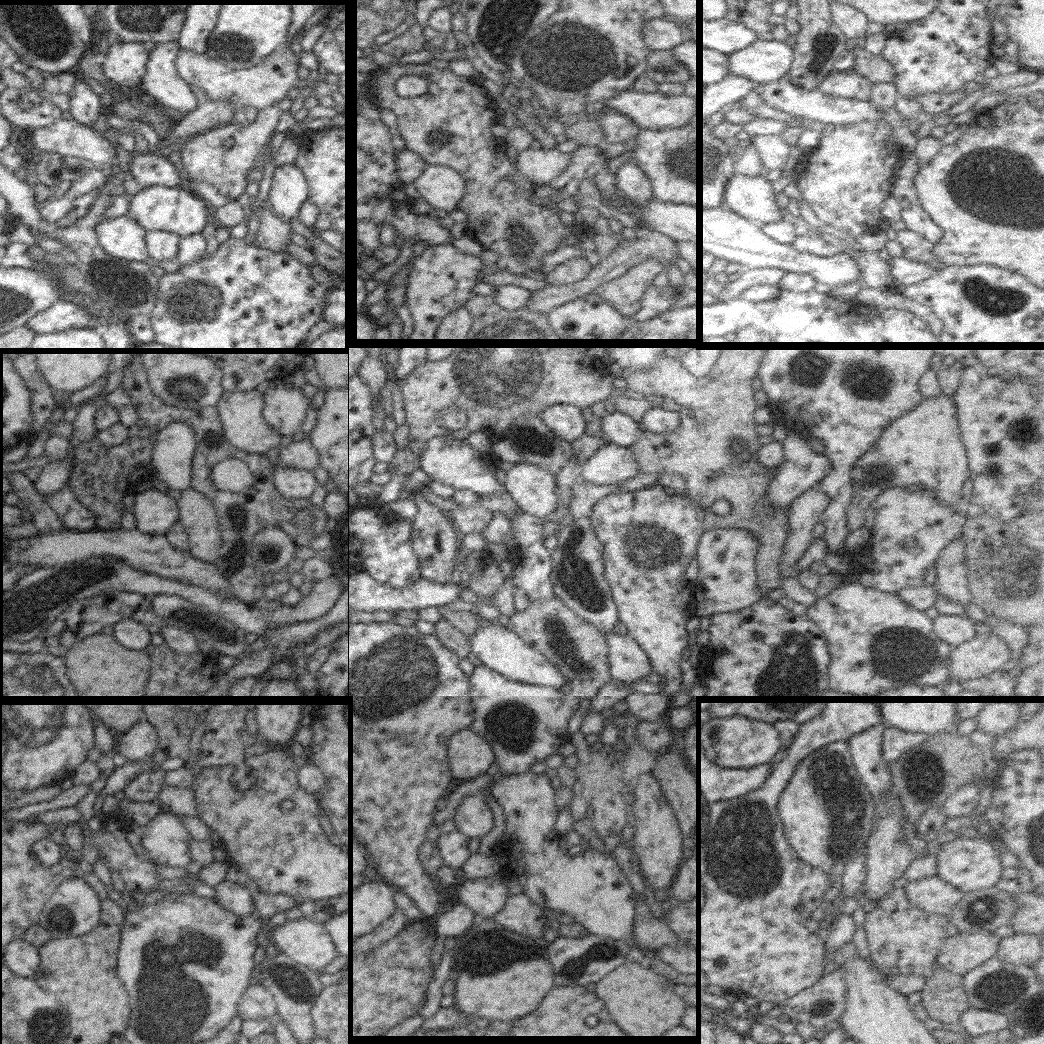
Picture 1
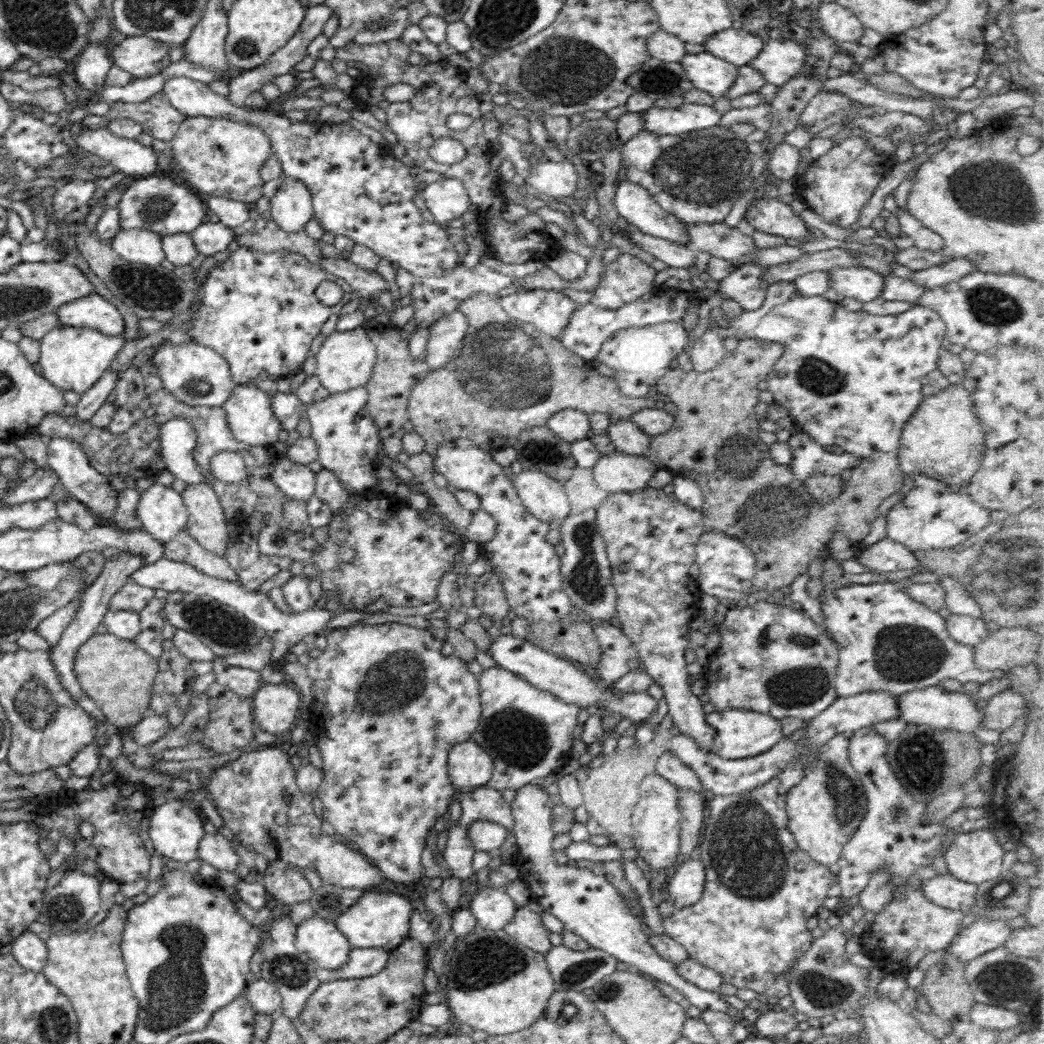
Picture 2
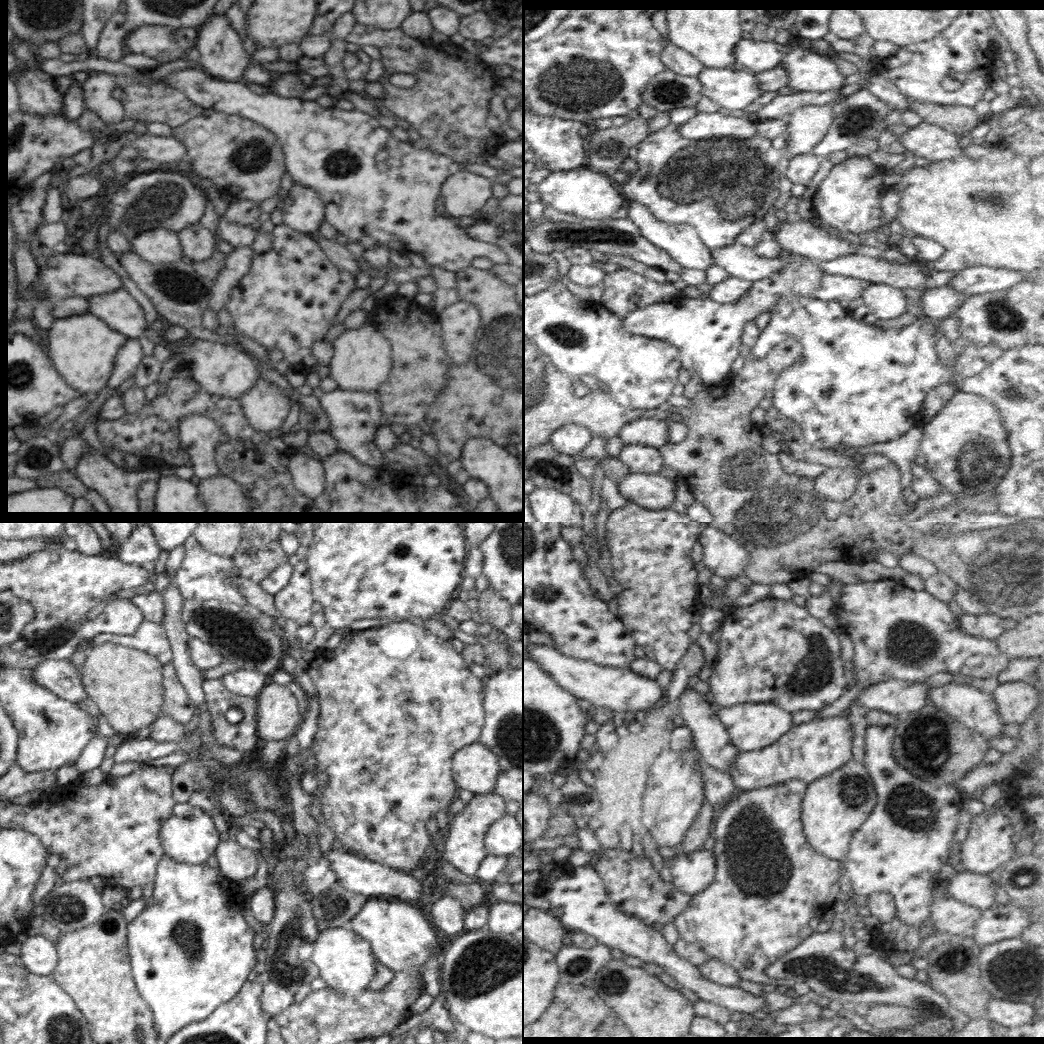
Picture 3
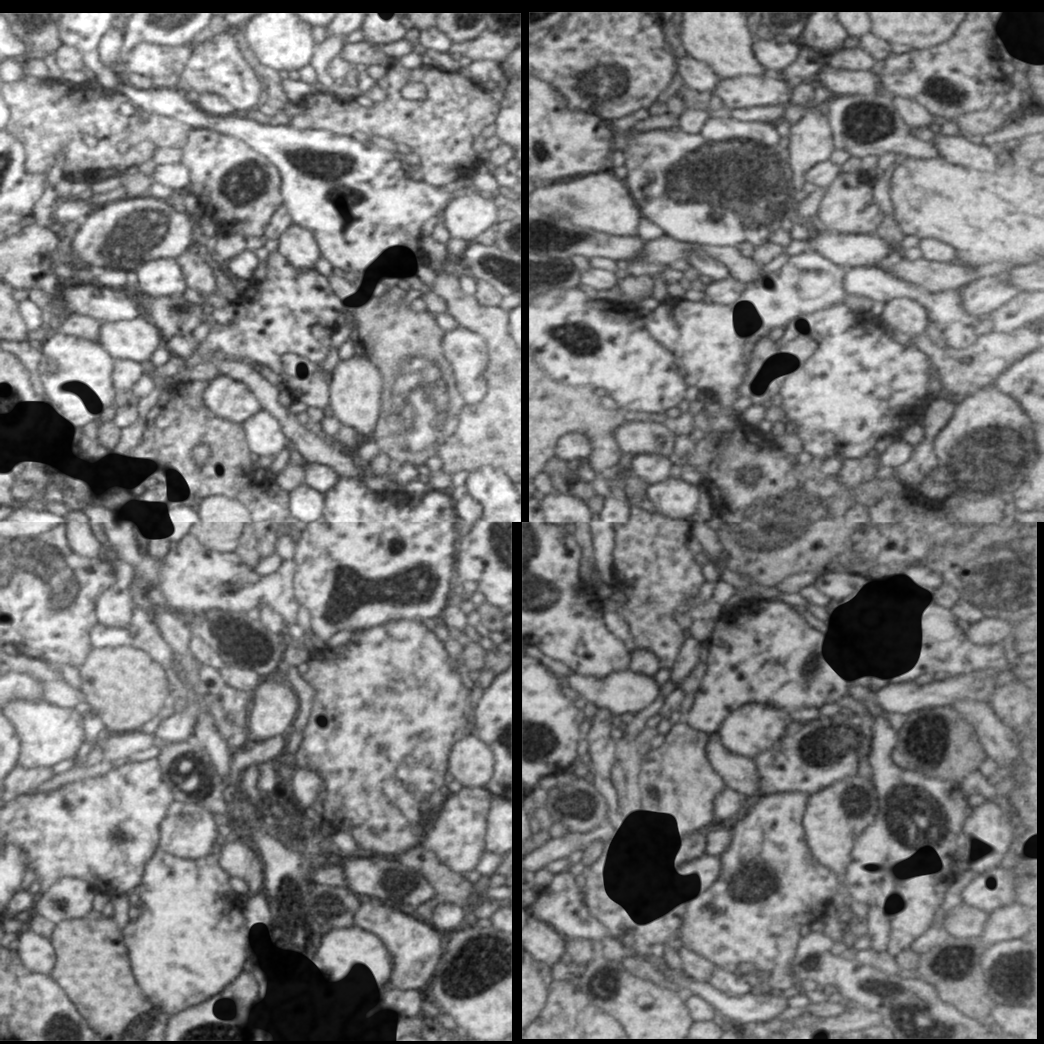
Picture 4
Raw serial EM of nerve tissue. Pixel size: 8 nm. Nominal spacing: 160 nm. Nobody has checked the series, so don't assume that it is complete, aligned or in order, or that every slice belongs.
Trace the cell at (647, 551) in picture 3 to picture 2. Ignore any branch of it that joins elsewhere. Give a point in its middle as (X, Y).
(655, 607)

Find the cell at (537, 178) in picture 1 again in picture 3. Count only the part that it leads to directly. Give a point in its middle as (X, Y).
(586, 194)

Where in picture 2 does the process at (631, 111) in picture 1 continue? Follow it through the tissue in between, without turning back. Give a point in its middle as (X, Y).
(658, 120)

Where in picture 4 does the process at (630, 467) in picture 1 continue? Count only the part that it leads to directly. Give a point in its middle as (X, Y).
(676, 498)

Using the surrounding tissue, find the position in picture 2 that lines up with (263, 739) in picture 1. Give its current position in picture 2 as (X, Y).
(261, 730)

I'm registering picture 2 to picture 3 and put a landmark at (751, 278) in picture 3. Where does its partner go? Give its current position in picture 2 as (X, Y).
(748, 268)

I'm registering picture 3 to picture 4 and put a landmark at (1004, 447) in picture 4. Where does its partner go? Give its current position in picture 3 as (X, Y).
(1000, 446)

